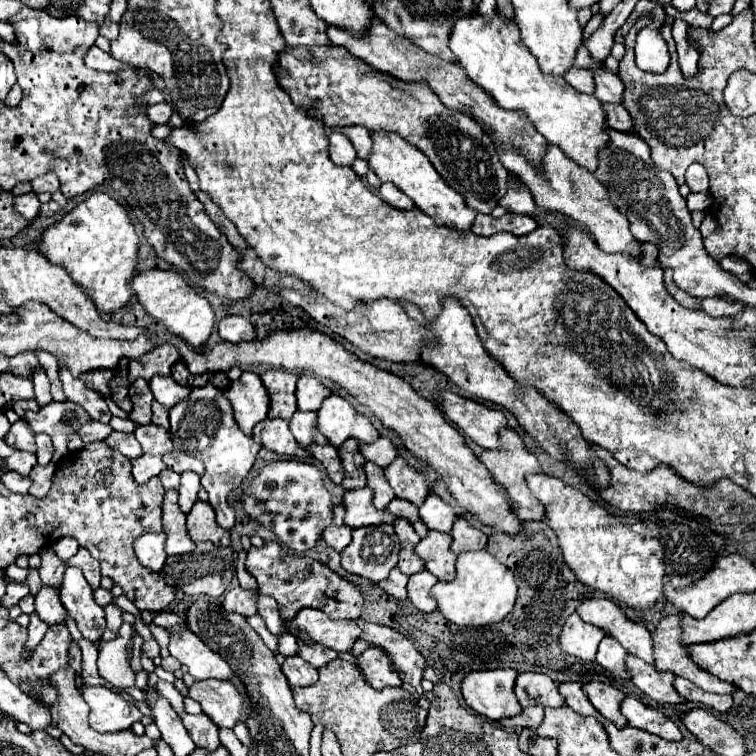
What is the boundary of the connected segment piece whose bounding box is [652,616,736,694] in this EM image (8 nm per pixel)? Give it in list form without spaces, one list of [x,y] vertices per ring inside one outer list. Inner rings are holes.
[[[666,616],[660,620],[658,628],[652,634],[654,638],[654,666],[658,670],[672,670],[676,676],[682,676],[706,692],[732,694],[736,686],[712,676],[708,670],[702,670],[690,656],[688,646],[682,642],[682,616]]]

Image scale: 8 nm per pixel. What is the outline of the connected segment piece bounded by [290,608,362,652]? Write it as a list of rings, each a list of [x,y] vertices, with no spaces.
[[[314,608],[300,610],[296,620],[290,624],[290,628],[304,630],[306,634],[312,636],[312,640],[336,652],[352,650],[354,642],[362,634],[356,620],[332,620],[324,612]]]

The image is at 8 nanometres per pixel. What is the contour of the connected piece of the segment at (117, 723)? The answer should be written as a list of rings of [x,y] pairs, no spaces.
[[[92,686],[82,692],[90,706],[90,726],[98,732],[120,732],[128,730],[132,722],[142,718],[142,712],[122,700],[116,692],[104,686]]]

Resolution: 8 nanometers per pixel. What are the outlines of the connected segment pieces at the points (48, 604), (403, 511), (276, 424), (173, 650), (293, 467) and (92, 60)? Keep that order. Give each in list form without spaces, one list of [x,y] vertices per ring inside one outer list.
[[[42,586],[40,592],[36,594],[36,614],[48,624],[52,626],[54,622],[64,622],[66,618],[66,610],[62,606],[62,602],[58,600],[58,590],[54,586]]]
[[[394,498],[394,500],[388,504],[386,510],[392,512],[392,514],[396,514],[396,516],[408,518],[408,520],[412,522],[412,526],[416,528],[416,534],[418,534],[420,538],[426,538],[426,534],[430,532],[428,526],[426,526],[426,524],[422,522],[422,518],[418,516],[418,506],[416,506],[416,504],[412,504],[412,502],[408,502],[408,500],[402,500],[402,498]]]
[[[266,418],[256,424],[252,438],[260,442],[264,448],[280,454],[280,456],[290,456],[290,458],[308,458],[310,454],[296,442],[296,438],[290,432],[290,426],[284,418]]]
[[[182,630],[178,638],[170,638],[170,654],[178,658],[184,666],[188,666],[190,674],[196,680],[206,680],[206,678],[230,680],[234,676],[230,664],[224,658],[220,658],[220,654],[212,652],[190,630]]]
[[[278,460],[264,466],[246,488],[242,504],[248,516],[270,528],[282,544],[288,544],[296,552],[312,548],[322,530],[334,520],[334,502],[324,484],[322,468],[296,460]]]
[[[92,46],[88,50],[88,54],[84,56],[84,62],[88,68],[92,70],[104,70],[104,72],[114,72],[120,68],[120,62],[116,58],[112,58],[108,52],[102,52],[100,48]]]

